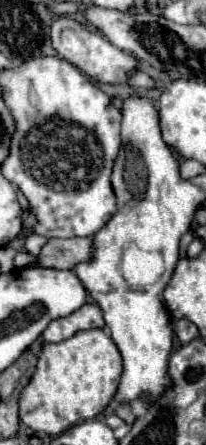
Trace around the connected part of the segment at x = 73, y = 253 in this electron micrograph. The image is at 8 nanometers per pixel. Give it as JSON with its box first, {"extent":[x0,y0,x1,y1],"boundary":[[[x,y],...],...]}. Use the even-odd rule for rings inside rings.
{"extent":[38,237,92,269],"boundary":[[[72,237],[72,239],[48,239],[42,247],[38,261],[42,267],[52,269],[74,269],[74,265],[82,261],[90,261],[92,257],[92,241],[88,237]]]}

